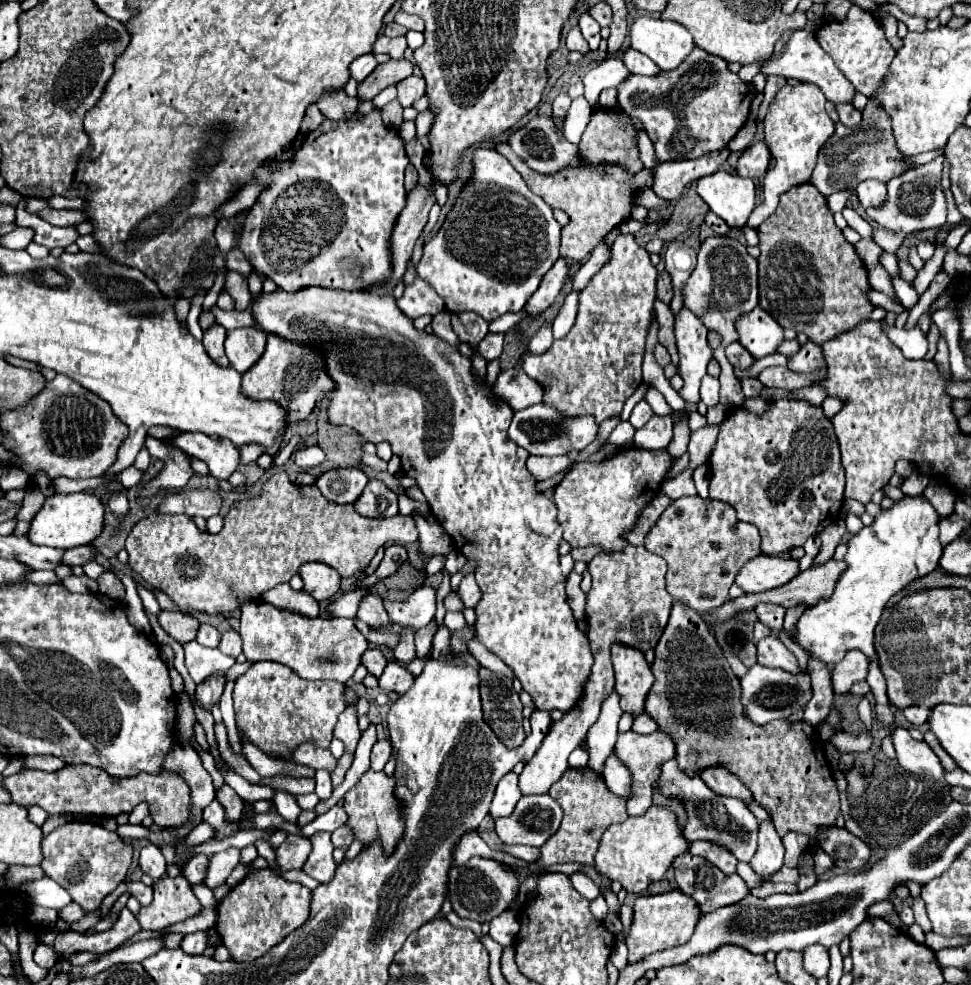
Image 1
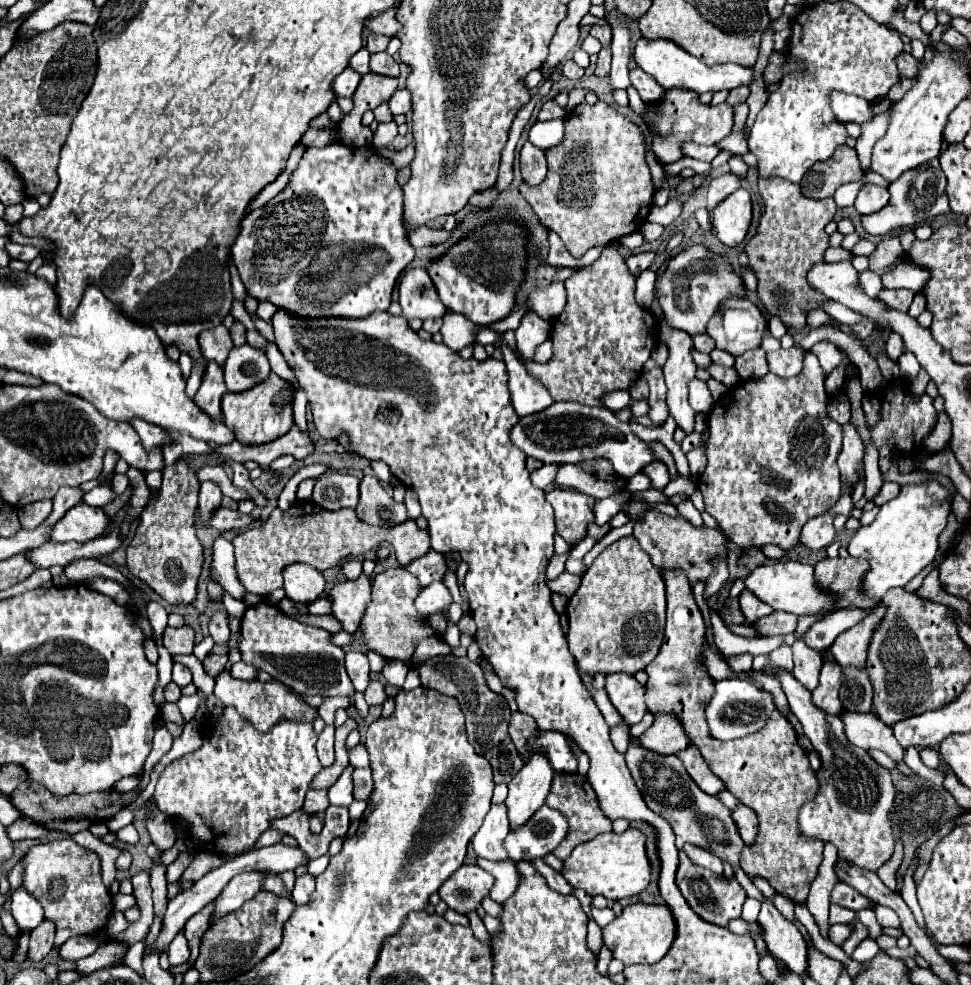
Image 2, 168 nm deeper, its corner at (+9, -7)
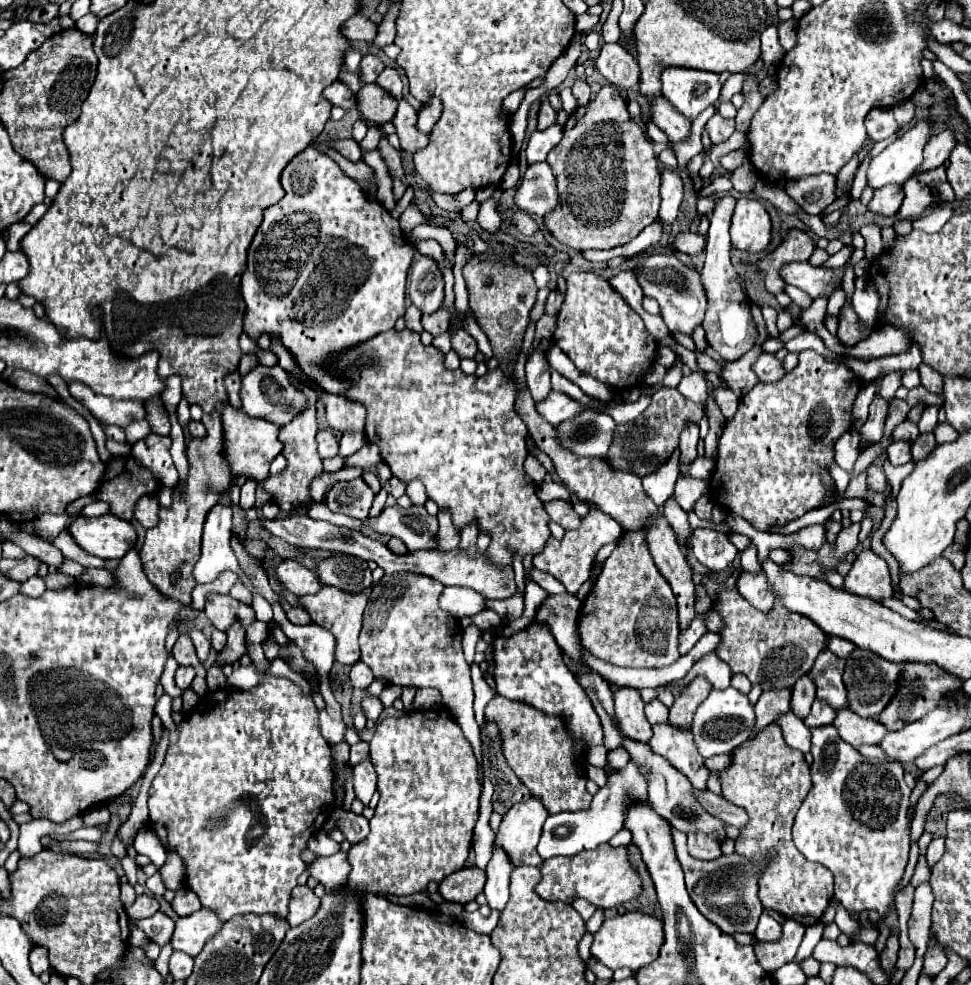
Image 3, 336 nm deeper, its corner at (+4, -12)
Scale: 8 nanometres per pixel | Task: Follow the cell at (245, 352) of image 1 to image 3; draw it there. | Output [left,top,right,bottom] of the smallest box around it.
[240,365,310,427]

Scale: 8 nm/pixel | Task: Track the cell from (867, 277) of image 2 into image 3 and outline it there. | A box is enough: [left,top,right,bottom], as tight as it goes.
[852,277,878,327]

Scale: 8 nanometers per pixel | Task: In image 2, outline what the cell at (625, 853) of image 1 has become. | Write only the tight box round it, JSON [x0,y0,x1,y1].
[561,828,651,900]

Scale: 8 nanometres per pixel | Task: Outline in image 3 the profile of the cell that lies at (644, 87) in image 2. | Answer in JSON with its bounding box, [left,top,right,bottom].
[650,97,692,145]

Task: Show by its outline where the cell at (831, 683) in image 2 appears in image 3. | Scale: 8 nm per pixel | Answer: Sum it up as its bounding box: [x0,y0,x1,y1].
[804,701,836,729]

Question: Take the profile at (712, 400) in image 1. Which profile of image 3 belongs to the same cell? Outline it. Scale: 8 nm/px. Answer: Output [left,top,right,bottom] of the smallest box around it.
[676,373,706,403]

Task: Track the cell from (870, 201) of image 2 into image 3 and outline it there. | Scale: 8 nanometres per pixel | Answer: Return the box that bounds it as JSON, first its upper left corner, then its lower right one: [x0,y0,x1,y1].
[868,185,904,215]

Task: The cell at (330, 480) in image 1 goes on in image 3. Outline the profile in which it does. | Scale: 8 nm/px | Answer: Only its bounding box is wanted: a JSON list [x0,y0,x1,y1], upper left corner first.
[326,479,374,519]

